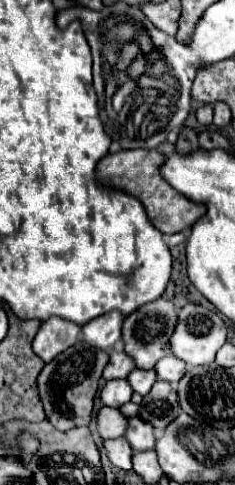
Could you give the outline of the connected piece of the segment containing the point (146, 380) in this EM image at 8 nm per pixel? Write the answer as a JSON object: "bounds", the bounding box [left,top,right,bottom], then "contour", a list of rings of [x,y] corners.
{"bounds":[128,368,158,396],"contour":[[[136,368],[136,370],[130,372],[128,382],[132,384],[134,392],[138,392],[140,396],[146,396],[146,394],[150,392],[150,388],[154,386],[156,378],[158,378],[158,376],[156,376],[154,370],[140,370],[140,368]]]}

